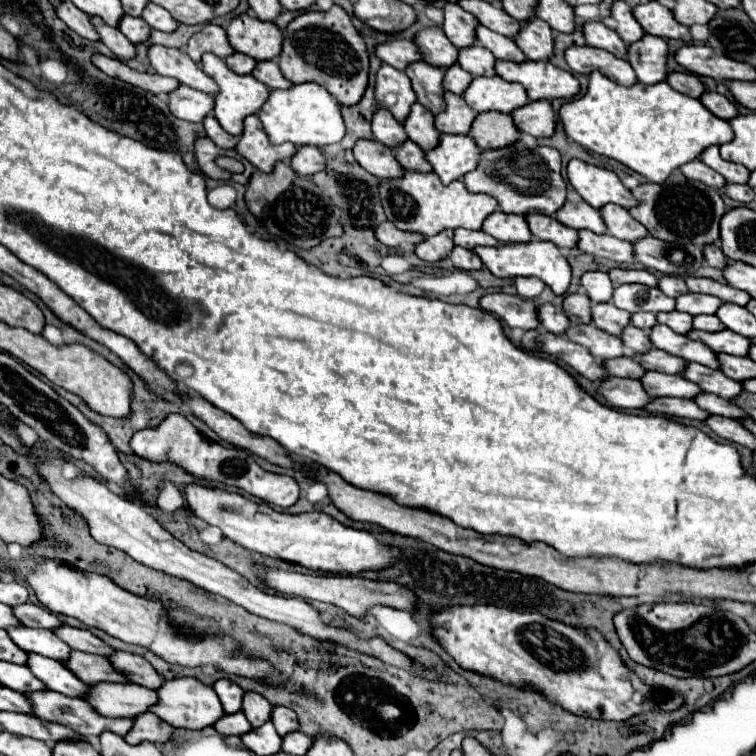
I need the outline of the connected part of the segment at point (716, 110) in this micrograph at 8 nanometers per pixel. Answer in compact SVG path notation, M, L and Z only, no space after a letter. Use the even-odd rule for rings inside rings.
M704 90L704 94L700 96L700 102L718 118L722 120L730 120L734 118L738 112L736 112L736 106L722 94L718 92L712 92L712 90Z

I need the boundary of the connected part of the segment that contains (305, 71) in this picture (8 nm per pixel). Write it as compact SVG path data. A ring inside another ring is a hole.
M332 6L328 12L308 10L296 16L284 30L278 66L282 76L292 84L318 82L344 106L356 104L368 86L366 44L352 26L350 16L340 6Z

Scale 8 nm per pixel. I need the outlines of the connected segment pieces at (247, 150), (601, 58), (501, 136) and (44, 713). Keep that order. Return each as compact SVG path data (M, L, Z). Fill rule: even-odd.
M246 116L244 132L238 136L236 152L244 156L250 164L254 164L262 172L270 172L278 160L290 160L296 152L294 144L270 144L268 136L262 132L262 124L256 116Z
M570 46L566 48L564 58L574 72L588 76L590 72L598 70L622 86L630 86L636 82L636 74L632 66L626 60L616 58L606 50L600 50L594 46Z
M482 112L470 128L470 136L480 148L502 148L518 140L518 130L510 116L500 112Z
M42 690L30 694L26 692L24 696L34 704L34 716L38 716L40 720L66 724L74 732L84 734L92 740L96 740L102 732L114 732L124 736L132 726L130 718L104 718L96 714L94 708L84 700L62 696L58 692Z

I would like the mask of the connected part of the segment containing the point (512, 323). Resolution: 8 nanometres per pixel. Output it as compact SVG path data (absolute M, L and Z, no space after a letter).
M486 294L480 298L480 308L494 314L510 328L532 330L540 326L536 318L534 300L524 300L520 296L508 296L508 294Z

